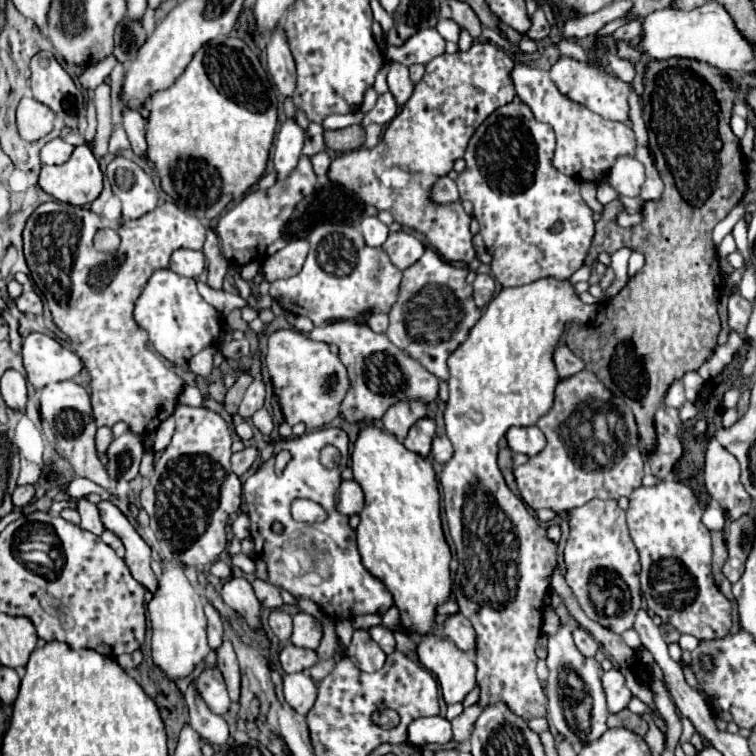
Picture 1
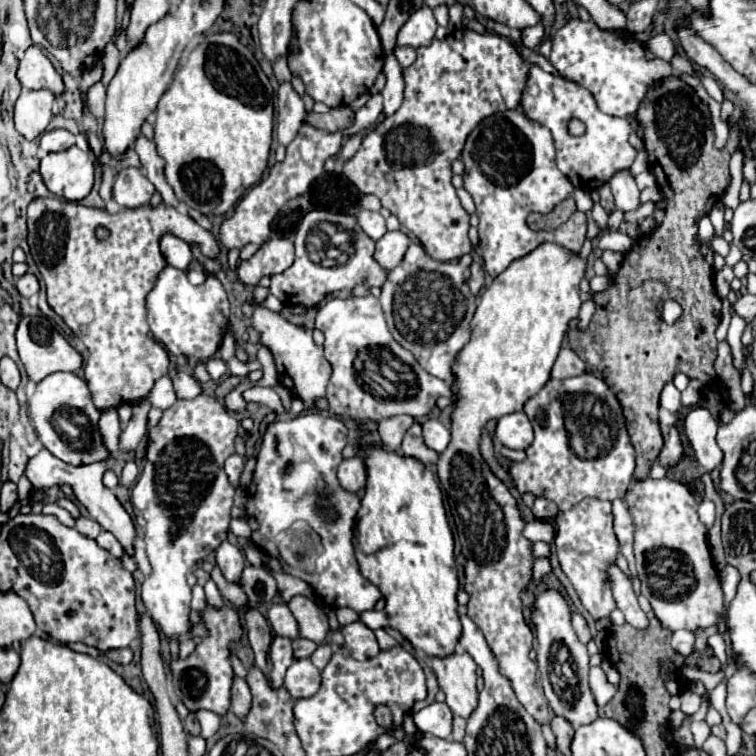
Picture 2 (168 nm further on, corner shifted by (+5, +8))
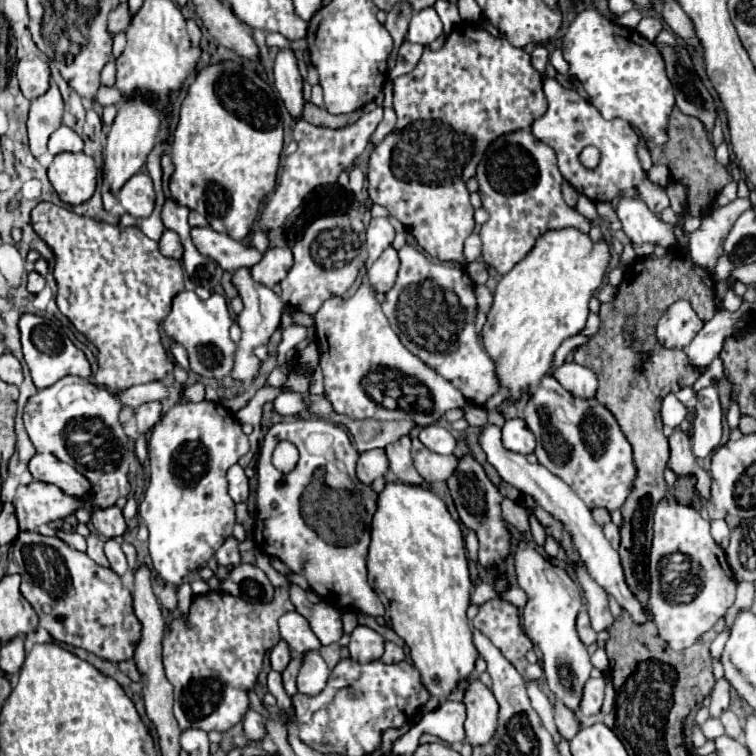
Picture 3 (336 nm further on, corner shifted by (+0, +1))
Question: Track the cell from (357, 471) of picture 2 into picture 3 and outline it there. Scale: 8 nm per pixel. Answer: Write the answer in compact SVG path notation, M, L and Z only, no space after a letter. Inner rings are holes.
M370 449L364 451L358 459L358 467L356 467L356 475L362 483L370 485L374 479L384 477L388 471L388 459L386 459L386 451L384 449Z

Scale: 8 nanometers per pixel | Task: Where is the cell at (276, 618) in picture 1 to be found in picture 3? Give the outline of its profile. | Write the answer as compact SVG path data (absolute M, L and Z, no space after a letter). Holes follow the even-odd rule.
M296 611L286 613L280 617L280 637L290 645L292 651L296 653L306 653L312 649L320 649L322 643L314 635L310 623Z

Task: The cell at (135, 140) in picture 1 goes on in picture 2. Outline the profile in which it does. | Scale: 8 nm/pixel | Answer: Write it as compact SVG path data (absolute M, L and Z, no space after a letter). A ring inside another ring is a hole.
M139 134L137 140L135 140L135 144L133 144L133 148L139 154L139 160L141 160L143 168L147 170L147 178L153 182L153 186L157 188L157 192L161 192L163 202L177 208L179 202L173 196L173 190L169 188L169 184L165 182L165 176L163 176L163 160L161 160L161 156L157 156L157 150L155 150L153 140L147 140L143 134Z

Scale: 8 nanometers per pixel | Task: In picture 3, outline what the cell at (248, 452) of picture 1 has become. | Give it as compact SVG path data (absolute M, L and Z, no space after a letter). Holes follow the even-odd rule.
M232 465L228 469L228 495L234 499L234 503L242 503L248 499L248 477L240 465Z

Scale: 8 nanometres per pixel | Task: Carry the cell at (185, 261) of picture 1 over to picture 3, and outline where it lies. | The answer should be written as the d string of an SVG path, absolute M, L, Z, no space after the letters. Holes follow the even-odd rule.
M166 229L164 235L162 235L162 239L160 239L160 251L162 251L162 255L166 255L166 257L180 259L180 257L182 257L182 243L180 243L180 237L178 237L174 231Z

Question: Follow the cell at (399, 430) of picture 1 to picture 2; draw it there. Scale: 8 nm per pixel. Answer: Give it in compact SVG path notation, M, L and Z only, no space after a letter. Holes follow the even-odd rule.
M391 416L391 418L379 420L377 430L381 434L383 446L389 450L399 450L403 434L411 428L413 422L415 422L413 416Z

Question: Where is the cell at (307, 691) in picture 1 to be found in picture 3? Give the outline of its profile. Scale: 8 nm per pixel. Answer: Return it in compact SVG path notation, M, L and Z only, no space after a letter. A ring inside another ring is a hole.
M308 651L302 657L298 671L298 691L306 695L318 695L330 677L330 669L318 651Z

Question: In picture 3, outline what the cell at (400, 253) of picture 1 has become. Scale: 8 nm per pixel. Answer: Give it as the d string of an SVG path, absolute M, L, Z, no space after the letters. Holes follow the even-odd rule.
M388 247L370 267L370 273L368 273L368 283L370 283L370 289L374 291L374 297L378 301L384 299L386 291L394 285L396 281L396 273L398 273L398 267L400 267L400 259L398 259L398 253Z

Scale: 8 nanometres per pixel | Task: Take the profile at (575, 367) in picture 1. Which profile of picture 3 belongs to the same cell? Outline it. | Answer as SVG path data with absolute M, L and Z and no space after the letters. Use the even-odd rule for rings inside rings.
M566 361L560 369L556 369L554 379L572 395L578 395L580 399L592 399L596 397L596 375L592 369L582 367L574 361Z

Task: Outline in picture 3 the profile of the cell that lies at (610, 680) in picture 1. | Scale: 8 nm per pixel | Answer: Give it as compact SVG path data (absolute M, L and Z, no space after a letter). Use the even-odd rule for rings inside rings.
M588 679L582 691L582 699L580 699L580 713L582 715L596 715L602 707L604 701L604 679Z

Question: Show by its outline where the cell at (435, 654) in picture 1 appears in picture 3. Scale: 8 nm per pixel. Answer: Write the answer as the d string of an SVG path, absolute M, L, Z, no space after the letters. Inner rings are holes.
M472 679L464 703L468 709L464 723L466 741L472 747L486 745L494 735L494 727L498 725L498 701L486 685L482 685L478 679Z

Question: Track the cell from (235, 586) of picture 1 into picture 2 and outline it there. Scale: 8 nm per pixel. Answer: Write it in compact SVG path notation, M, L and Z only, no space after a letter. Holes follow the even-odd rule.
M227 540L217 548L217 566L221 568L225 580L239 584L241 582L241 572L245 568L245 556L239 546L229 544Z

